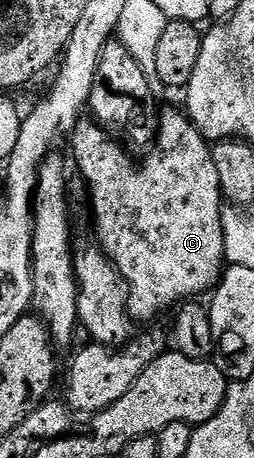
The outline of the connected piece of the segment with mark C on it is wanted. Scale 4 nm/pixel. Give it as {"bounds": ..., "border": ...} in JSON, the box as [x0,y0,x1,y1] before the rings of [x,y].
{"bounds":[70,112,226,323],"border":[[[180,112],[168,113],[165,117],[163,114],[159,118],[160,153],[150,154],[144,165],[140,166],[132,165],[128,158],[129,150],[95,120],[81,120],[70,140],[76,165],[88,184],[89,195],[92,196],[92,217],[96,220],[95,240],[124,276],[129,292],[129,318],[136,323],[152,321],[168,308],[171,310],[189,299],[199,298],[196,297],[199,293],[207,294],[215,290],[220,275],[226,268],[222,227],[226,198],[218,183],[218,167],[212,158],[209,142],[196,130],[196,126],[187,116]]]}

